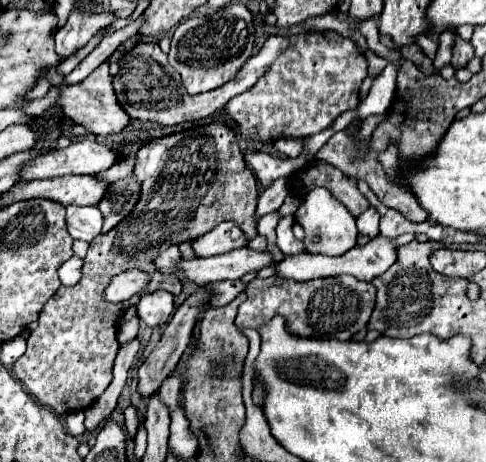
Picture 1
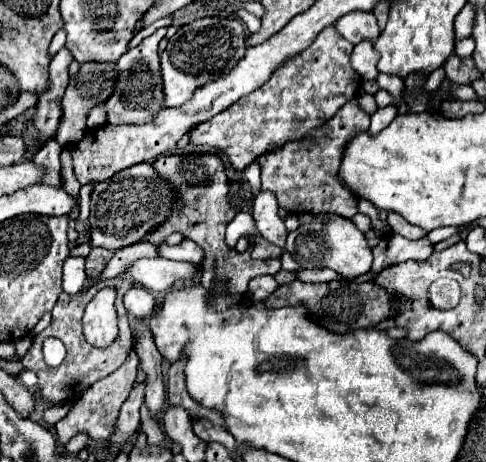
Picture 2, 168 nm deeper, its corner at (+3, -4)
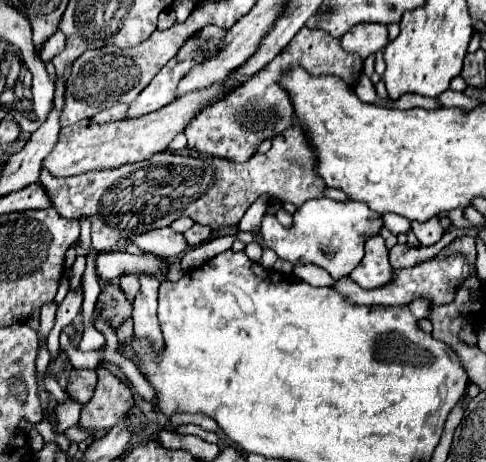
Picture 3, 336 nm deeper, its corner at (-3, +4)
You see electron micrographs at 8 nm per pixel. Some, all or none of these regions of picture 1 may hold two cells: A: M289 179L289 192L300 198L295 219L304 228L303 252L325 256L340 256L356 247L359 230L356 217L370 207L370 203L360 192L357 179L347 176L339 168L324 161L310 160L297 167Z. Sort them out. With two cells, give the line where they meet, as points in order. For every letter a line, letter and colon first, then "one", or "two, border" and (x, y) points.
A: two, border (300, 198), (314, 187), (323, 187), (355, 217)

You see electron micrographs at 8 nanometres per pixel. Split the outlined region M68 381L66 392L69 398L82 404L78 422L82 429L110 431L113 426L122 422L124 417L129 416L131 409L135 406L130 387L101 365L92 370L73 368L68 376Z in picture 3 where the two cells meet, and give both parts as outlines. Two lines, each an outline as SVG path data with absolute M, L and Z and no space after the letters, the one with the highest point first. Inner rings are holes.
M101 365L96 368L98 372L98 384L95 387L93 398L82 405L80 419L78 425L82 429L93 430L109 430L113 429L117 423L122 422L124 417L129 416L131 409L135 406L135 401L131 394L131 389L124 382L120 381L109 370Z
M73 368L68 376L66 392L70 399L79 402L79 404L87 404L98 384L98 372L96 369L89 368Z

